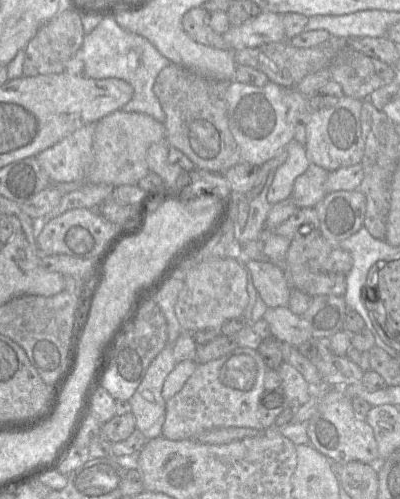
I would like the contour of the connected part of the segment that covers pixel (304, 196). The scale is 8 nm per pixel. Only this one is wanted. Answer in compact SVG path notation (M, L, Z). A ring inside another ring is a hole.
M311 163L294 182L291 198L297 208L315 207L326 195L329 171Z

